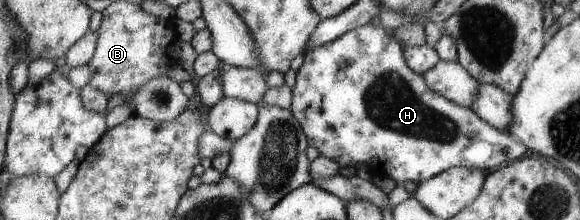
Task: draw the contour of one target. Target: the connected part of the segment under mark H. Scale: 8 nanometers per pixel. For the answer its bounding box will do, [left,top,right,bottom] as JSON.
[289,23,529,184]

